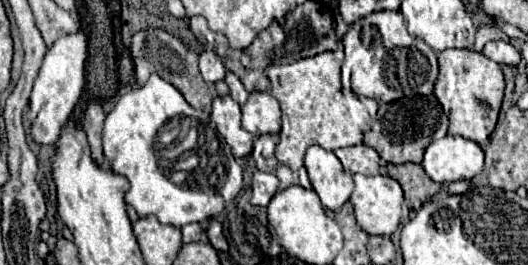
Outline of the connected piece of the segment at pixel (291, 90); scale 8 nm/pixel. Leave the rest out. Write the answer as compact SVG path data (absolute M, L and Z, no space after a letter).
M342 46L314 58L302 58L286 66L268 66L270 94L280 102L282 126L276 146L276 158L288 168L302 168L302 158L308 146L316 144L324 150L336 150L342 146L362 144L362 134L370 128L370 122L378 119L378 102L358 94L342 94L340 66L344 62Z

